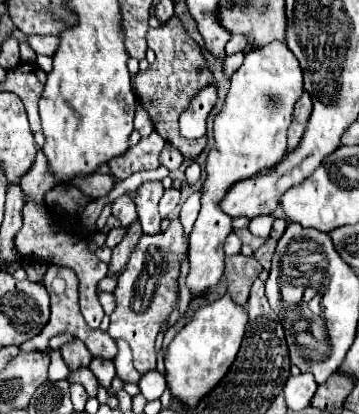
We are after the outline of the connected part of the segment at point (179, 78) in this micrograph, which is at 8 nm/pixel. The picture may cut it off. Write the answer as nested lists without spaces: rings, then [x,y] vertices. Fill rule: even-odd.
[[[173,17],[163,27],[151,28],[147,33],[147,45],[149,45],[149,49],[155,51],[155,63],[153,63],[153,69],[149,65],[147,71],[141,71],[141,73],[137,73],[133,77],[133,89],[137,91],[139,103],[147,109],[147,113],[149,113],[153,125],[155,125],[155,131],[167,143],[175,145],[185,159],[193,161],[193,159],[199,157],[199,153],[205,149],[207,143],[201,143],[203,139],[197,139],[197,141],[183,139],[183,135],[179,133],[179,127],[177,127],[179,113],[185,111],[185,107],[189,105],[189,99],[199,89],[207,87],[213,81],[213,75],[211,75],[209,69],[205,69],[205,59],[201,57],[199,47],[187,35],[187,31],[183,29],[183,25],[181,25],[181,21],[177,17]],[[187,45],[191,45],[191,49],[189,49],[189,59],[191,61],[183,61],[183,59],[187,59]],[[183,65],[189,65],[189,67],[183,67]]]

